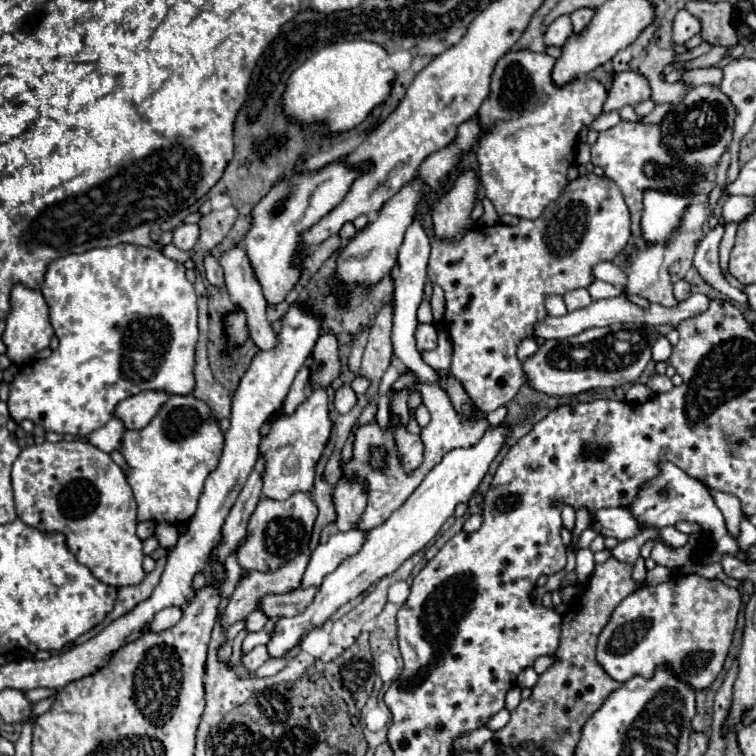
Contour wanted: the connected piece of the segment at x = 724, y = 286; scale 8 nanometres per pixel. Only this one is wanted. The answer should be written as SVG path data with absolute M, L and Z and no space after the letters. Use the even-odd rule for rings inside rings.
M718 224L716 228L710 228L706 232L706 236L696 246L694 268L718 292L722 292L724 296L728 296L730 300L734 300L738 304L746 304L746 294L742 290L738 290L738 288L732 288L722 278L722 270L720 270L720 264L718 264L718 246L720 246L722 236L724 236L724 226L722 224Z

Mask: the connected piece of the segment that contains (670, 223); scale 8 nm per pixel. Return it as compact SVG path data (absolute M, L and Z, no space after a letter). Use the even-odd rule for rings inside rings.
M646 190L644 192L644 214L642 214L644 240L652 244L666 242L672 230L678 226L690 202L692 202L692 196Z

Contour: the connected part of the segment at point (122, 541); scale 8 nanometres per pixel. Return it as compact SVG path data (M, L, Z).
M42 442L22 450L12 466L12 488L18 518L28 526L46 532L62 532L68 548L76 554L78 562L90 568L90 572L110 586L136 586L146 578L142 568L142 540L136 536L136 504L130 484L126 482L120 466L114 464L110 454L98 450L92 444L82 442Z

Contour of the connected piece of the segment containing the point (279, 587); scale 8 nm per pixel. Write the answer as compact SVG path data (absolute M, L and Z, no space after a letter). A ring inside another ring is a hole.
M298 556L286 562L276 572L248 572L248 576L244 576L236 586L234 594L224 602L226 610L222 624L228 628L236 620L246 618L254 610L254 604L258 604L258 600L262 600L262 596L268 596L270 592L290 592L298 588L306 564L308 558Z

